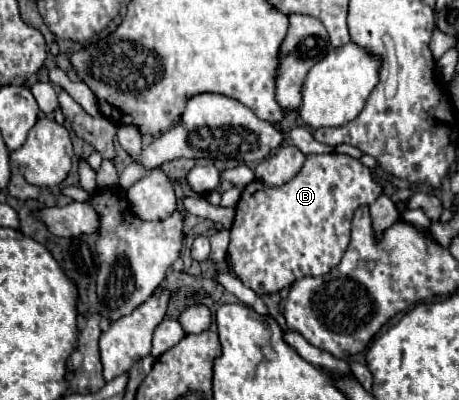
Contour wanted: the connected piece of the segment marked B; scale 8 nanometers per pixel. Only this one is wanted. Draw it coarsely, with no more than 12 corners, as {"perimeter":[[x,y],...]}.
{"perimeter":[[307,155],[243,189],[227,255],[257,295],[329,273],[383,187],[359,159]]}

